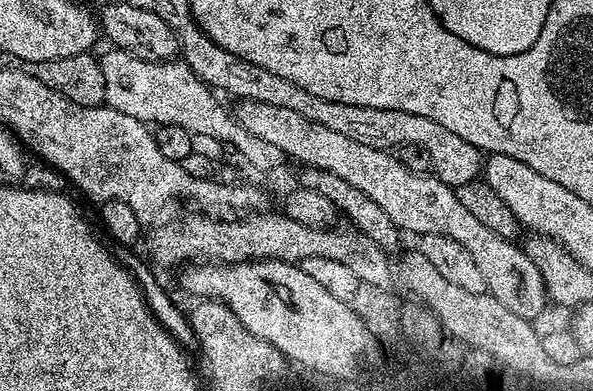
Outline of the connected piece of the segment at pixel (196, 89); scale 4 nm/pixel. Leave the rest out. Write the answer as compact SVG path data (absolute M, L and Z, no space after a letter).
M108 49L107 55L99 58L99 67L105 76L105 103L125 116L164 126L177 124L185 128L196 139L212 138L232 146L255 170L275 170L285 156L274 144L261 140L253 132L241 128L234 113L218 102L216 91L188 68L182 60L170 62L150 62L141 60L124 50Z

